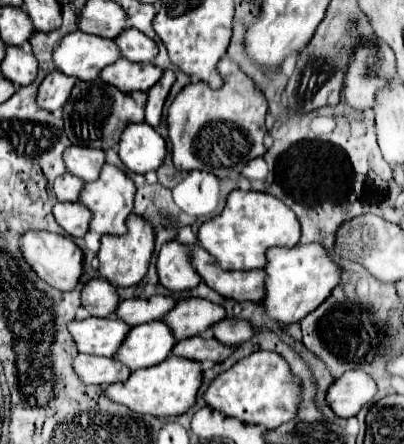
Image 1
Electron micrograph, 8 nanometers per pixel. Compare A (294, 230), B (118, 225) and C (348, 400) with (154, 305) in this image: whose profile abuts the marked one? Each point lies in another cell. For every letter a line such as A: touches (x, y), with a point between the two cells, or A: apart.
A: apart
B: apart
C: apart

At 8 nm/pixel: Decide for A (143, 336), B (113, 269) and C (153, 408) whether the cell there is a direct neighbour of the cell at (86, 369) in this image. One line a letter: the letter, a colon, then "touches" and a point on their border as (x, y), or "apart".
A: touches (123, 363)
B: apart
C: touches (120, 381)

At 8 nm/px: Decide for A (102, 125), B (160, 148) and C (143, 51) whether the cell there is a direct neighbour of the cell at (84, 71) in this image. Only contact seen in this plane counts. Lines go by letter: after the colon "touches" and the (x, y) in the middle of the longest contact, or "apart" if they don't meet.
A: touches (89, 80)
B: apart
C: touches (118, 48)

